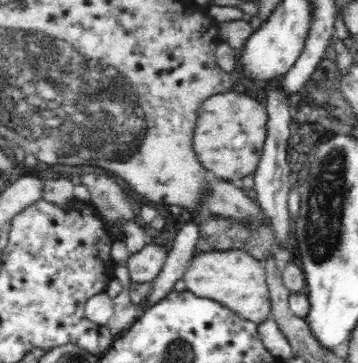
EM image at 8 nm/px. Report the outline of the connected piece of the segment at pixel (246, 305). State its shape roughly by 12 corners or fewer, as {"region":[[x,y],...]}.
{"region":[[194,255],[186,290],[256,325],[272,318],[263,261]]}

